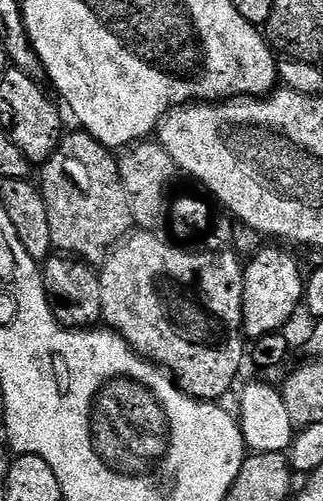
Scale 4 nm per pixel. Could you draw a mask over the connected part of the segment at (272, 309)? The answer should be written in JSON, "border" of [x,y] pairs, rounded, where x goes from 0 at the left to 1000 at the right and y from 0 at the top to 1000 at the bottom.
{"border":[[[830,487],[820,499],[805,499],[780,517],[765,517],[755,533],[755,665],[771,677],[789,679],[851,667],[882,657],[879,649],[916,627],[916,617],[932,617],[941,601],[944,549],[929,549],[929,531],[916,515],[892,499],[876,499],[867,487]]]}

